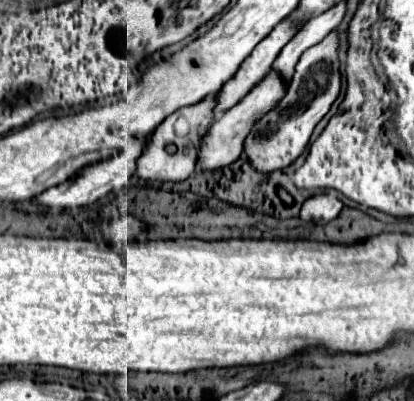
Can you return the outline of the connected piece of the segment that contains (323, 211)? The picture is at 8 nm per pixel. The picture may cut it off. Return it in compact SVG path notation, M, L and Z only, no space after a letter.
M320 193L304 201L300 209L302 221L316 221L320 225L332 221L342 211L342 201L334 193Z

